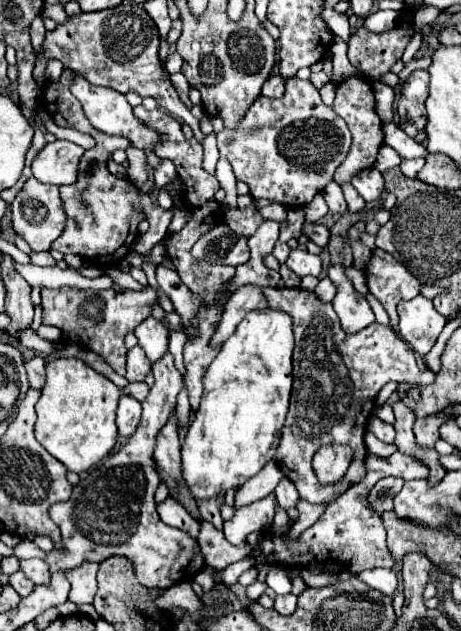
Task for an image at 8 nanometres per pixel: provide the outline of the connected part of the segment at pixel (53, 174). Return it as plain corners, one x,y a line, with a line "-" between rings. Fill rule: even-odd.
68,140
48,142
32,160
32,174
42,184
72,184
84,148

